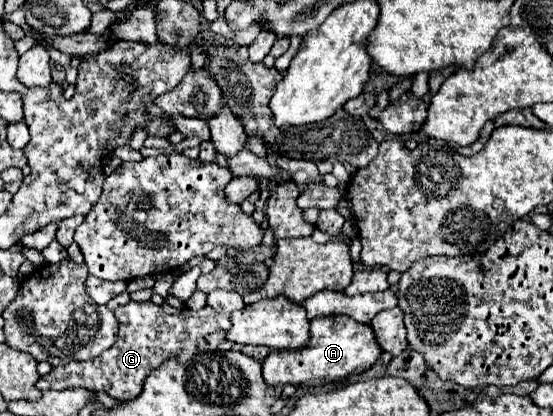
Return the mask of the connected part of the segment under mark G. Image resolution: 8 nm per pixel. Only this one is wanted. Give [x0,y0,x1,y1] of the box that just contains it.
[37,302,231,400]

